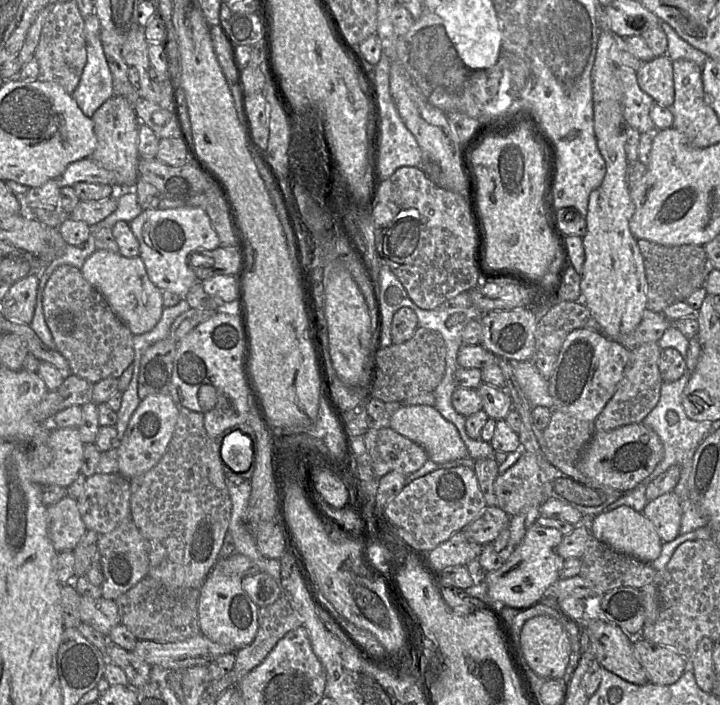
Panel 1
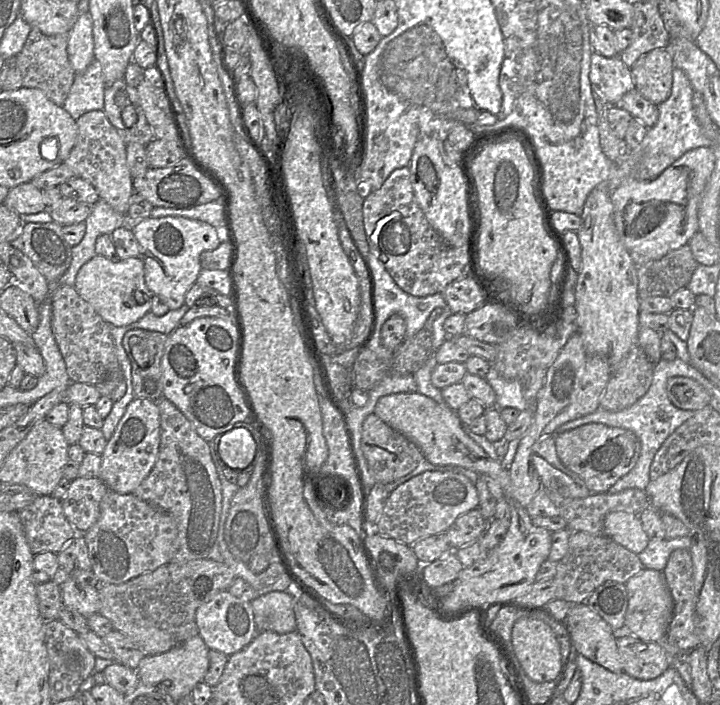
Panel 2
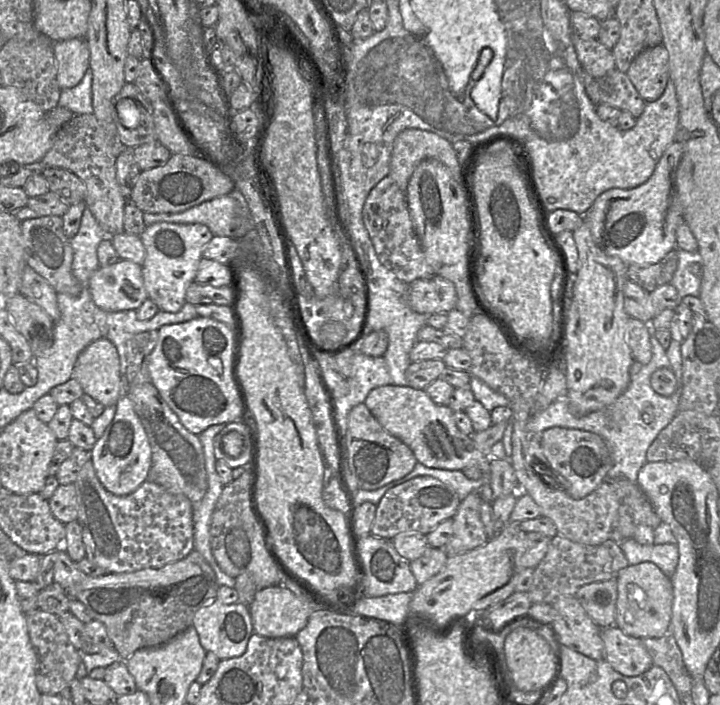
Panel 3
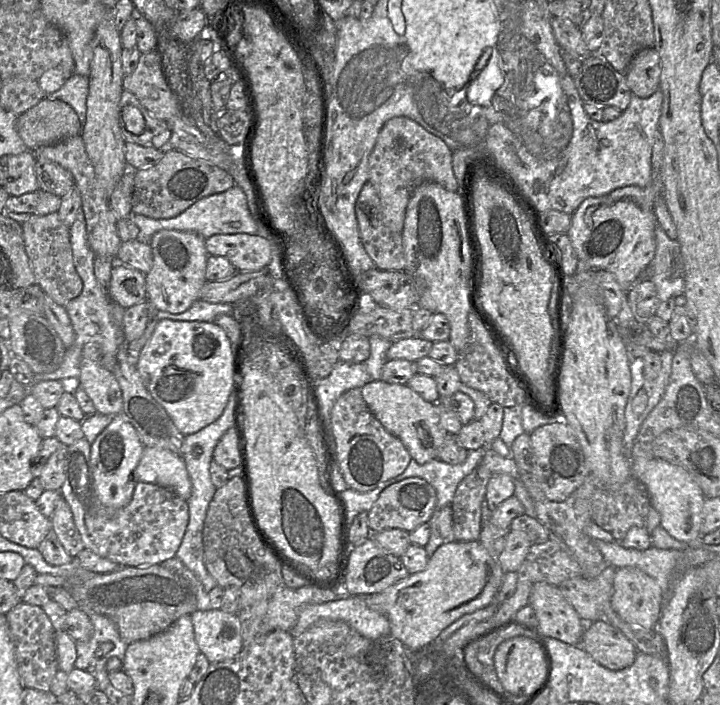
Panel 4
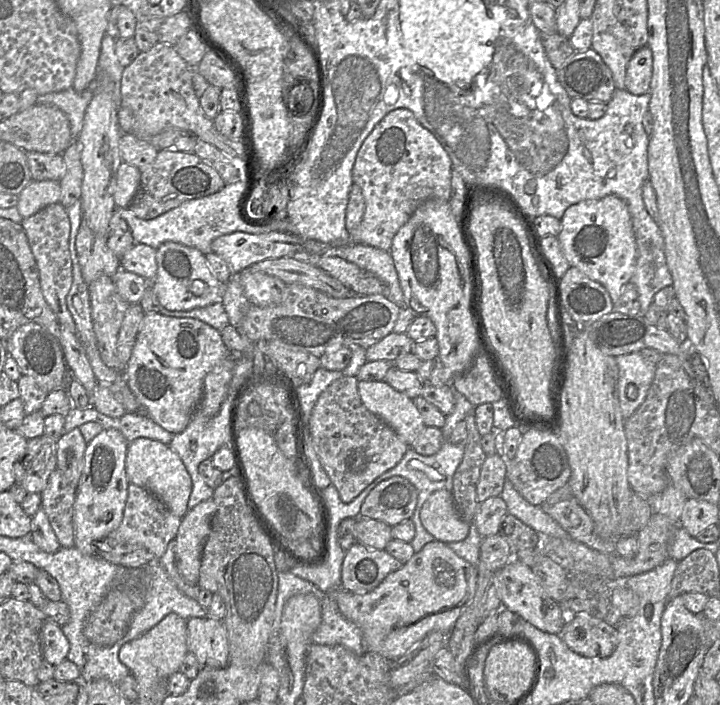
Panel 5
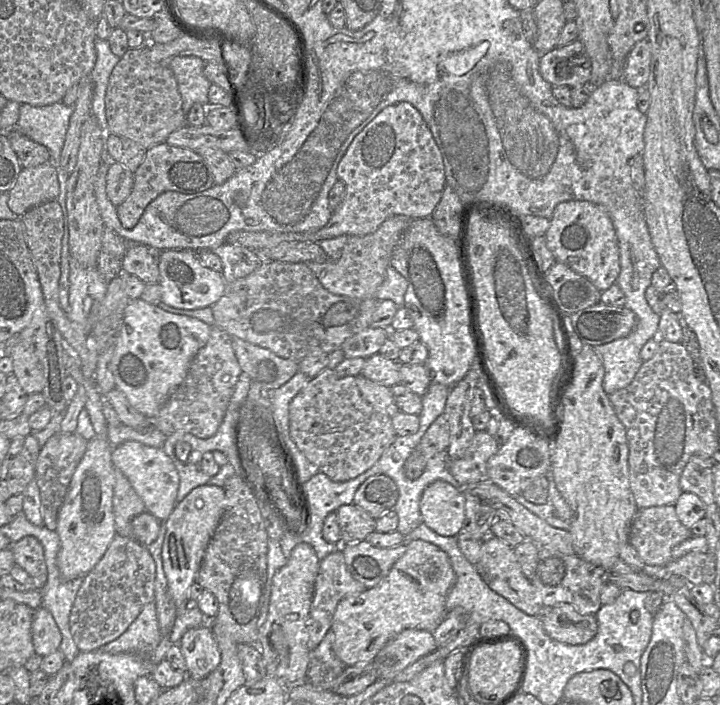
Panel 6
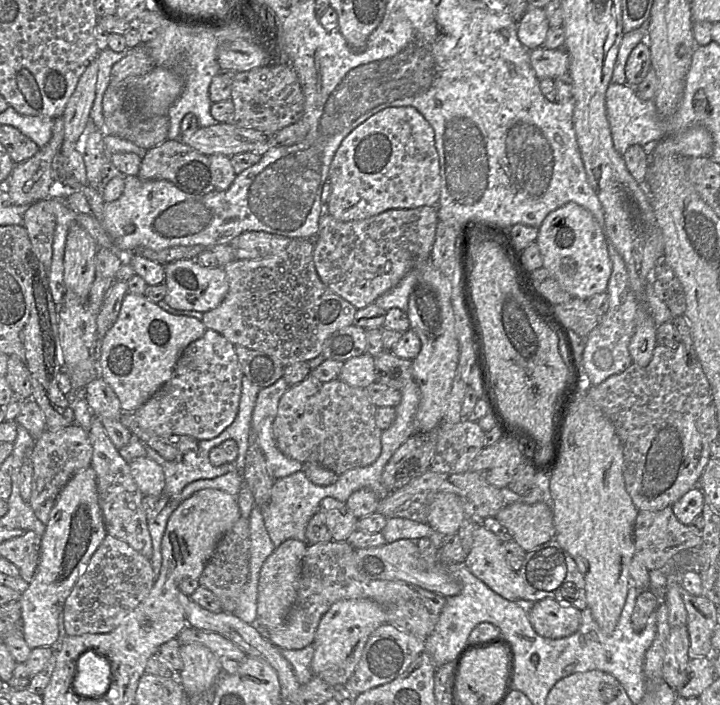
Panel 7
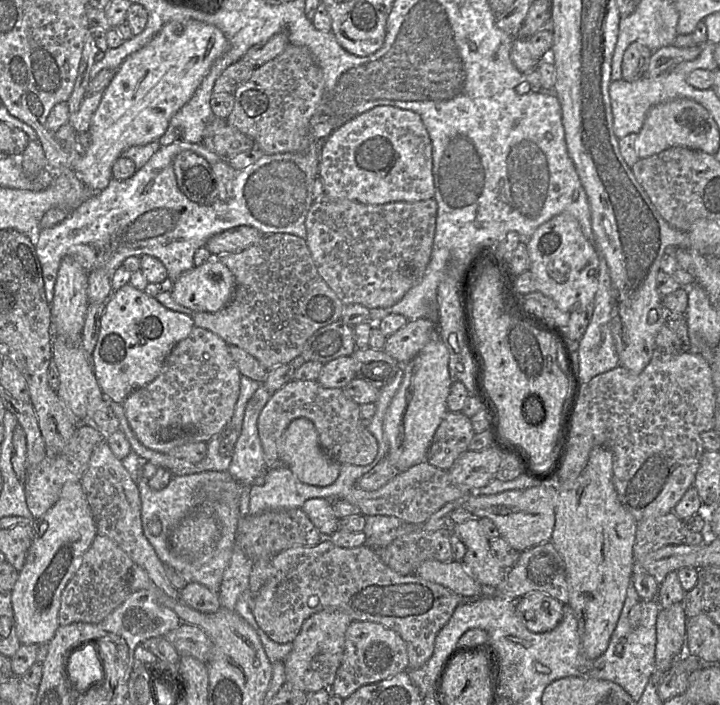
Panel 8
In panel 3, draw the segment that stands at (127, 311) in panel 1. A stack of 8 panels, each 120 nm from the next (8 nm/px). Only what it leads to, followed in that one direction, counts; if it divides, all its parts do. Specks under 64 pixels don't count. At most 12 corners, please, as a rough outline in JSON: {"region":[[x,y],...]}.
{"region":[[123,259],[90,278],[94,303],[135,311],[148,299],[142,266]]}

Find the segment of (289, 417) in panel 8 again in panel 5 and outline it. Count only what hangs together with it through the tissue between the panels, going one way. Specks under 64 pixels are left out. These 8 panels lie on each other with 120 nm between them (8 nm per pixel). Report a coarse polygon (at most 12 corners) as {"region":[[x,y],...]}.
{"region":[[356,376],[319,395],[310,435],[345,503],[409,447],[365,407]]}

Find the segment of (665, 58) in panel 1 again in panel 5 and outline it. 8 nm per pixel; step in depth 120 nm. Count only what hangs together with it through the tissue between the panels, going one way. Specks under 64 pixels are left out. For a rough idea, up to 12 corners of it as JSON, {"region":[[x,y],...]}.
{"region":[[642,46],[627,64],[624,89],[649,93],[651,48]]}

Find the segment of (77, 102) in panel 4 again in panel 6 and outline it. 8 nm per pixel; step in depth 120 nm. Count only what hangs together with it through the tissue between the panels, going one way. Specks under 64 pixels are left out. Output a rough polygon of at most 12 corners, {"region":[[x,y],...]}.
{"region":[[62,101],[20,104],[16,130],[45,146],[60,193],[60,157],[73,113]]}

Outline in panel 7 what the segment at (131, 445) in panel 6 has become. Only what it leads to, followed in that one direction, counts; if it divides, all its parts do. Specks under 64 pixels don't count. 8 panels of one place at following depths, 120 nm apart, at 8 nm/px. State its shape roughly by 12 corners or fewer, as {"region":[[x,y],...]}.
{"region":[[139,457],[129,464],[143,496],[164,493],[163,470]]}

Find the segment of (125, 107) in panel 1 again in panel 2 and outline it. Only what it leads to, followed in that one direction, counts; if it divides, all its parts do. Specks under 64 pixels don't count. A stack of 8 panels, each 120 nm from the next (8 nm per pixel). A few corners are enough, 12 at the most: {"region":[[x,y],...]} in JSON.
{"region":[[103,110],[76,120],[62,164],[126,215],[127,143]]}

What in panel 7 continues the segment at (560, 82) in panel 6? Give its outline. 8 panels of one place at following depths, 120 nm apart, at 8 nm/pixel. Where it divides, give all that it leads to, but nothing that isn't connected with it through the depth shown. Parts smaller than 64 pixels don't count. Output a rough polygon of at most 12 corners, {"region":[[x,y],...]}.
{"region":[[564,48],[530,50],[539,79],[568,74]]}

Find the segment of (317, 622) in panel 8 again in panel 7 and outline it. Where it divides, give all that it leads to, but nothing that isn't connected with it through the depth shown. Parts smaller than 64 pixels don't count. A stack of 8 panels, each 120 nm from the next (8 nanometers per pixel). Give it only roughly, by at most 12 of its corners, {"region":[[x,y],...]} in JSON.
{"region":[[369,599],[335,602],[313,641],[311,671],[332,686],[353,674],[389,624]]}

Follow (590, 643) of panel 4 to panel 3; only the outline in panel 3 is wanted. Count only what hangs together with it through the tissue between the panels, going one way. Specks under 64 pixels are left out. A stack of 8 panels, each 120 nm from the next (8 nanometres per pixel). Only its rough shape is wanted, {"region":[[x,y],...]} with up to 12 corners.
{"region":[[601,628],[604,660],[638,676],[654,664],[641,639]]}

